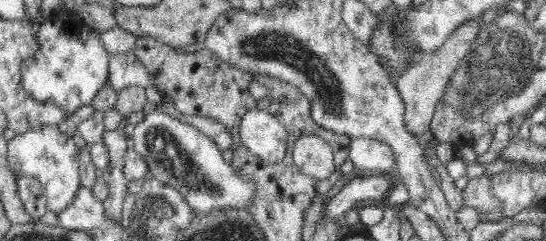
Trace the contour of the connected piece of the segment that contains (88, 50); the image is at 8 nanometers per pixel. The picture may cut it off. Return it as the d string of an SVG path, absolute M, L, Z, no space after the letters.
M46 20L37 27L37 49L30 58L25 58L21 64L21 85L29 97L42 104L54 104L74 113L81 106L91 104L91 100L107 82L107 68L109 54L104 50L97 31L91 28L64 28L62 22Z

